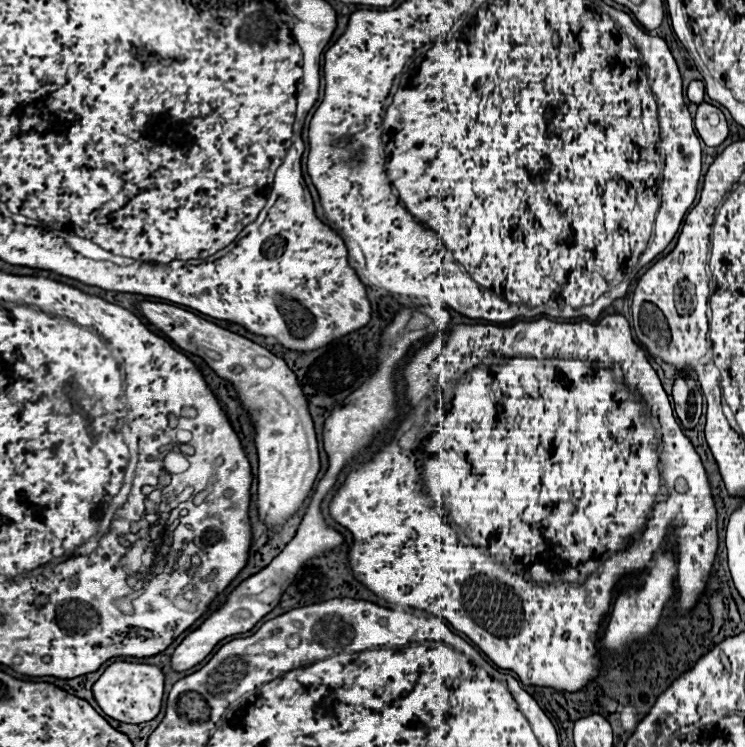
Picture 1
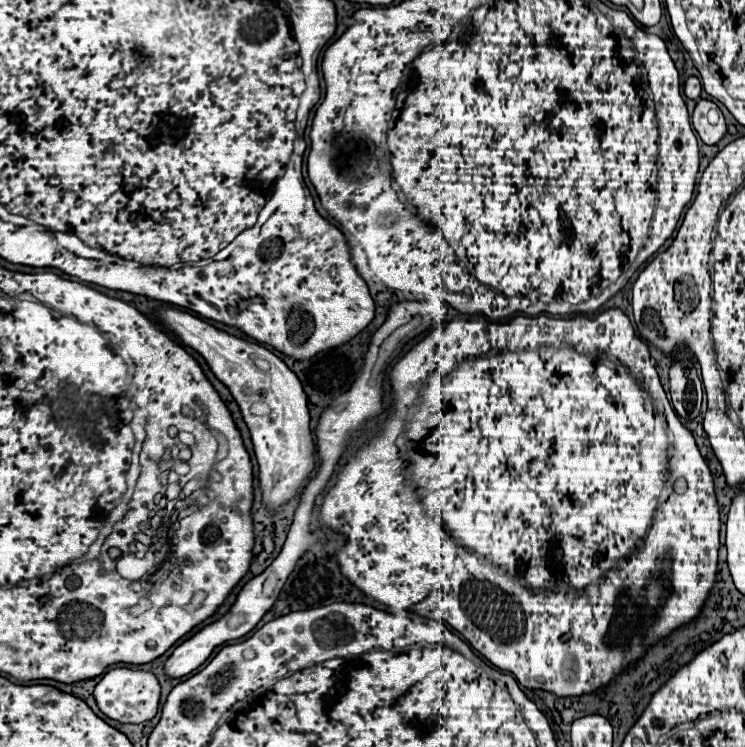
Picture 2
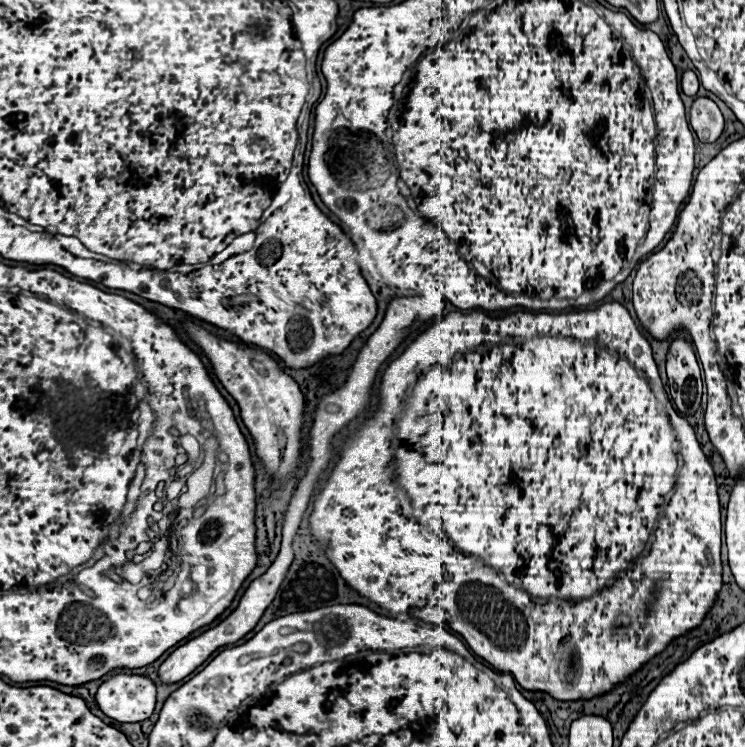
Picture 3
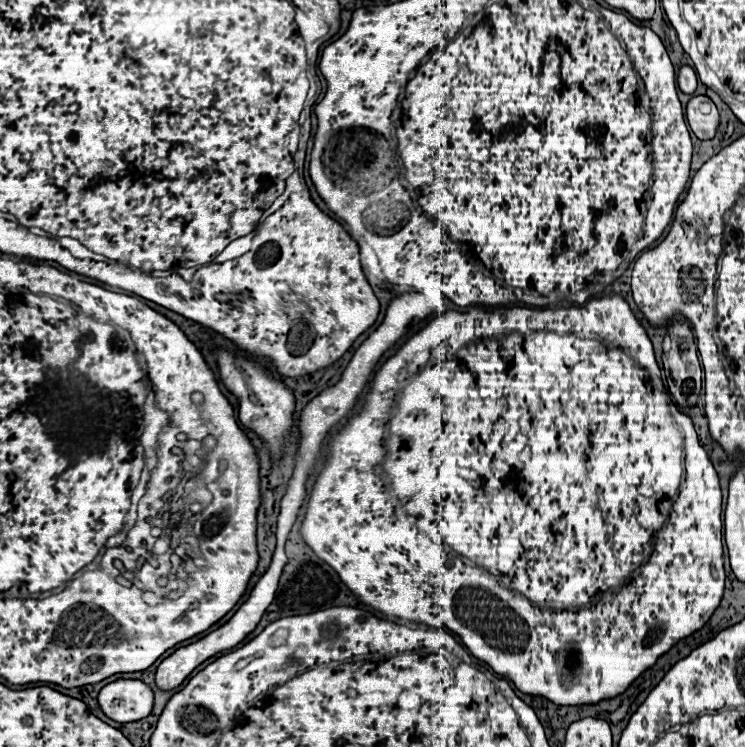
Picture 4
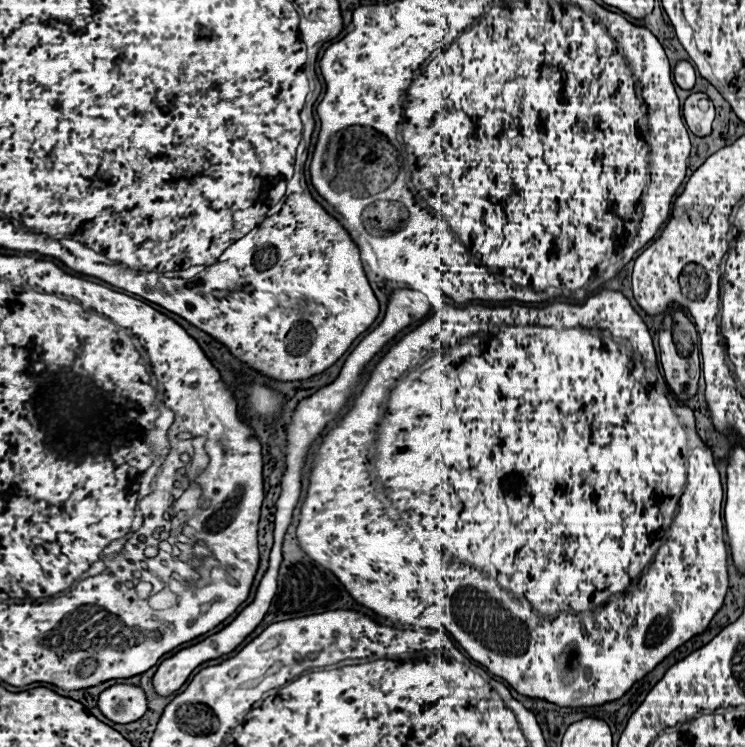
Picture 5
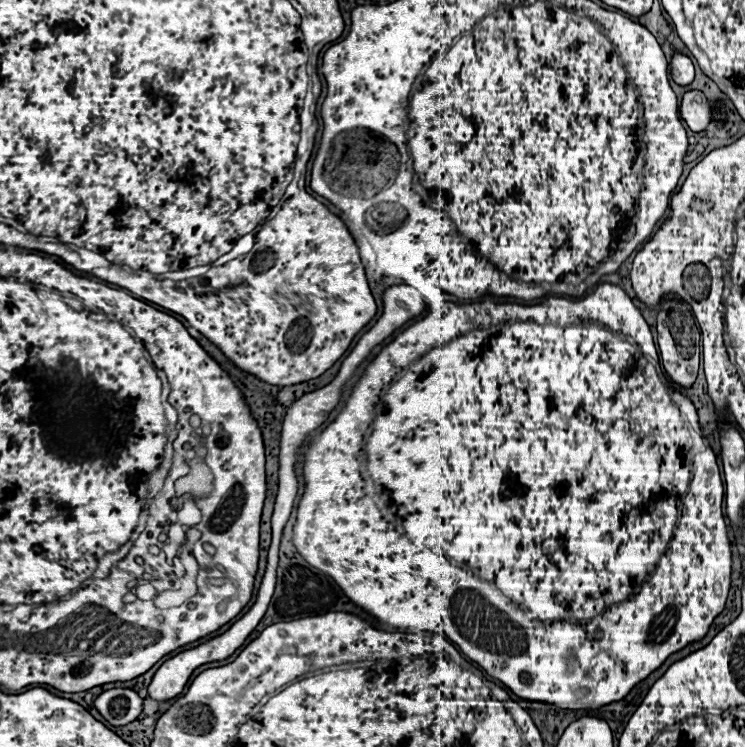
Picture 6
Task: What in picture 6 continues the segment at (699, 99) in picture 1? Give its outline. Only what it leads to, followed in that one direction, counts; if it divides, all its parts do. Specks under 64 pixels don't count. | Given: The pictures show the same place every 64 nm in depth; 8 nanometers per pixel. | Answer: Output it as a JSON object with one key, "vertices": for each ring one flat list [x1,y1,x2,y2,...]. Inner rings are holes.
{"vertices":[[674,54,672,62,670,62,670,74,672,80,680,86,688,86,694,80,694,64,688,56,684,54]]}

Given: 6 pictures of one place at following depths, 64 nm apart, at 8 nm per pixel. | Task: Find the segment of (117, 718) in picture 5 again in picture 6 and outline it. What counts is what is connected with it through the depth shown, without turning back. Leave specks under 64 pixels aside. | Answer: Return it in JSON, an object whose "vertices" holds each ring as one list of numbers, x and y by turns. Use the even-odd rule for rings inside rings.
{"vertices":[[132,688,106,690,96,698,94,706,112,726,124,726,134,722,144,708,142,698]]}

